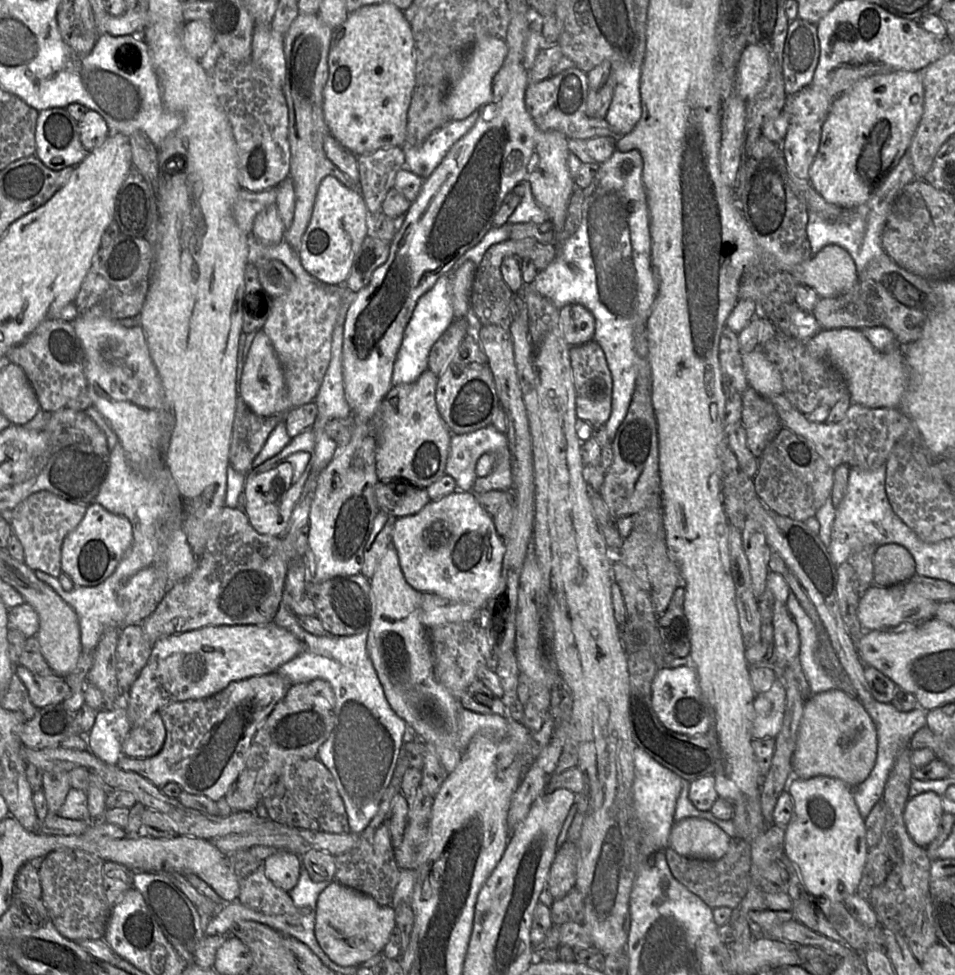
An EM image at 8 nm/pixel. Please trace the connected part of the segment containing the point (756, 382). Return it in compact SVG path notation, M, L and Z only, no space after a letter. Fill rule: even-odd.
M760 348L741 355L748 385L763 398L782 395L782 377L777 367Z

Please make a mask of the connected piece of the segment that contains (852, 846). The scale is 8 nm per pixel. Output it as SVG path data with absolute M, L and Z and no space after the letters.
M816 776L808 779L794 778L788 787L794 811L790 823L785 828L784 852L799 868L807 891L813 896L825 896L834 902L856 893L868 856L865 823L853 797L853 788L842 780Z

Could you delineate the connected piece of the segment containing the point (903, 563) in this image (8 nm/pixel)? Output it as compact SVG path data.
M895 543L877 546L873 565L874 584L878 586L903 583L916 574L912 555L903 546Z

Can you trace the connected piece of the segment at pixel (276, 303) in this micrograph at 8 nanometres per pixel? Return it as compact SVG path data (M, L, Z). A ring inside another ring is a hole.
M296 280L286 294L273 299L271 315L263 327L283 370L290 409L315 401L330 364L339 296L327 286Z

